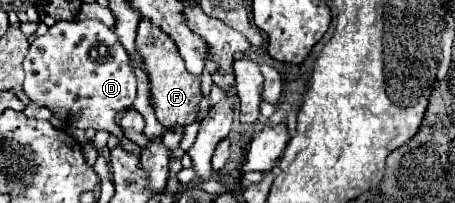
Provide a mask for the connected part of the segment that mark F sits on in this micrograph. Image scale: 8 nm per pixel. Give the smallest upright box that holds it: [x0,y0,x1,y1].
[137,17,203,129]

